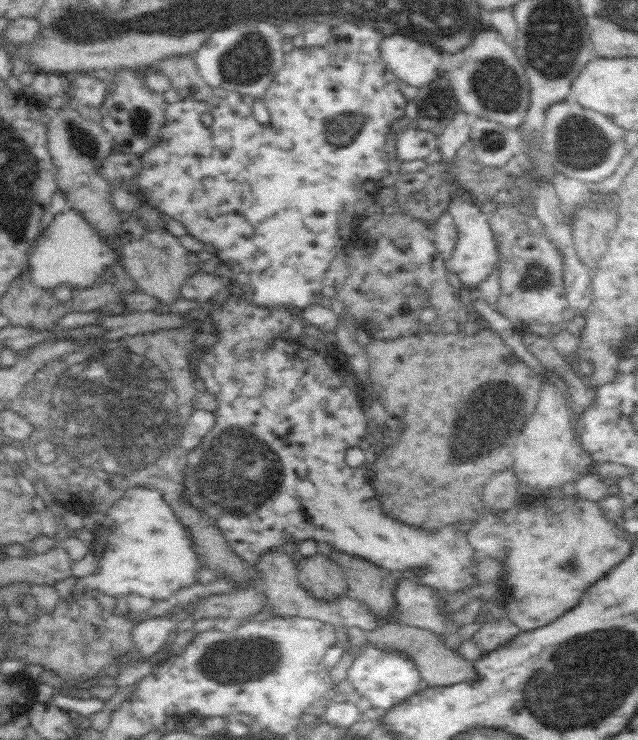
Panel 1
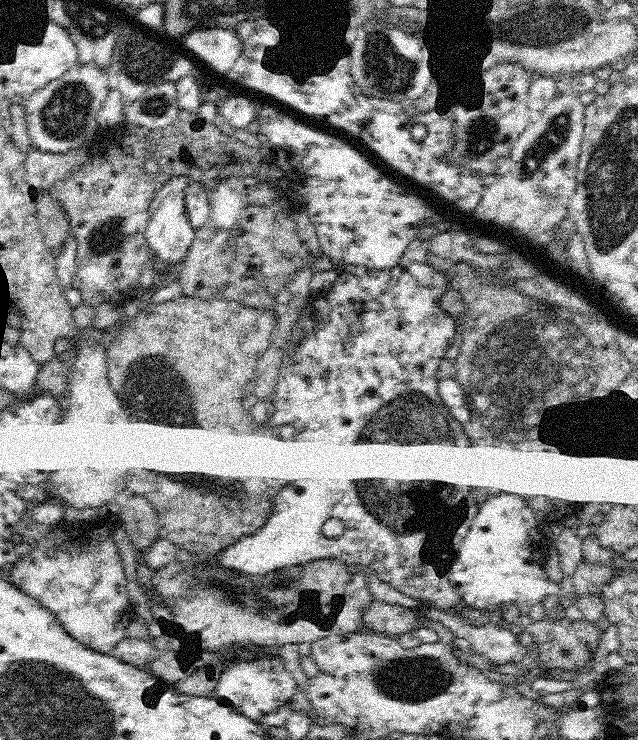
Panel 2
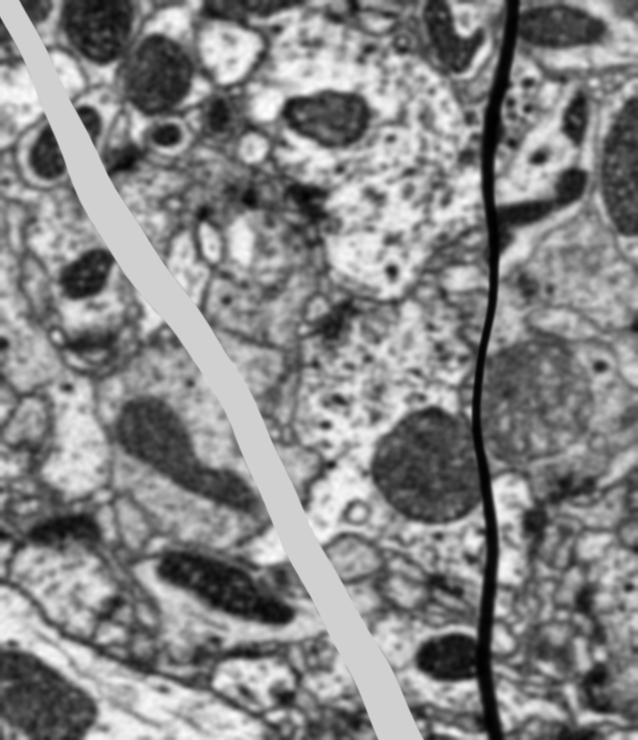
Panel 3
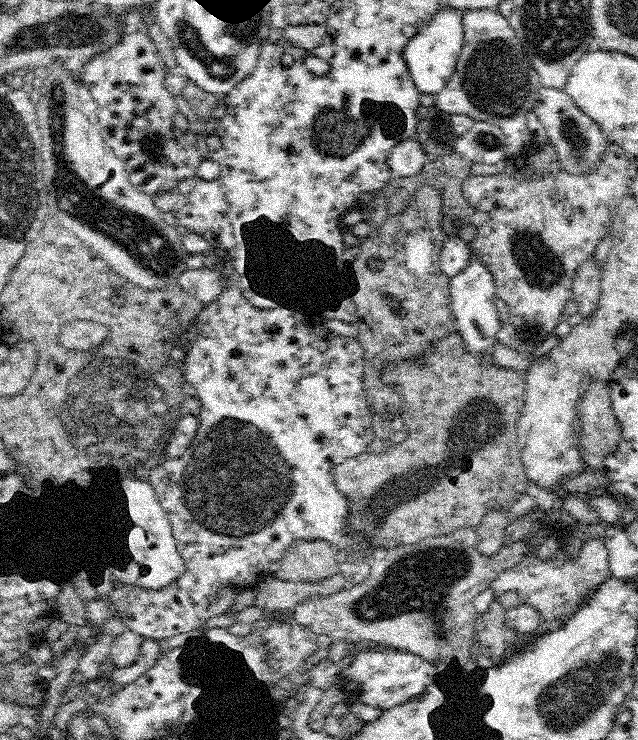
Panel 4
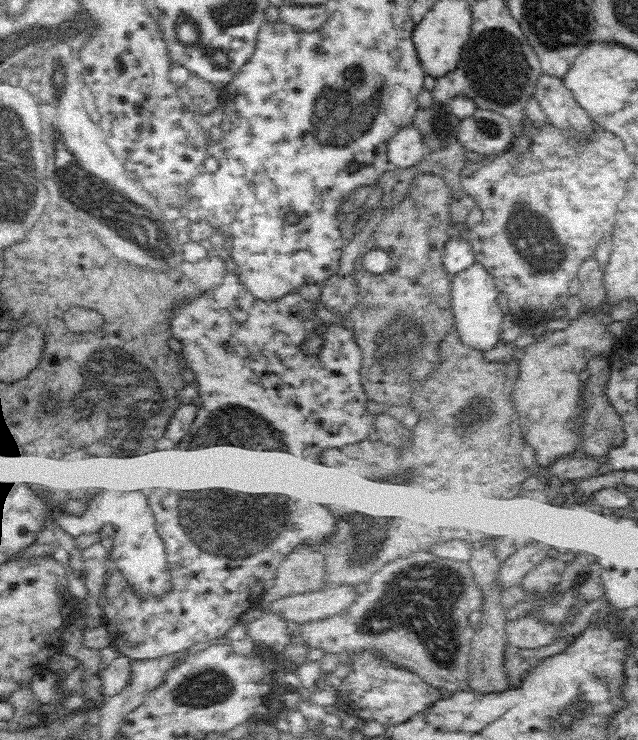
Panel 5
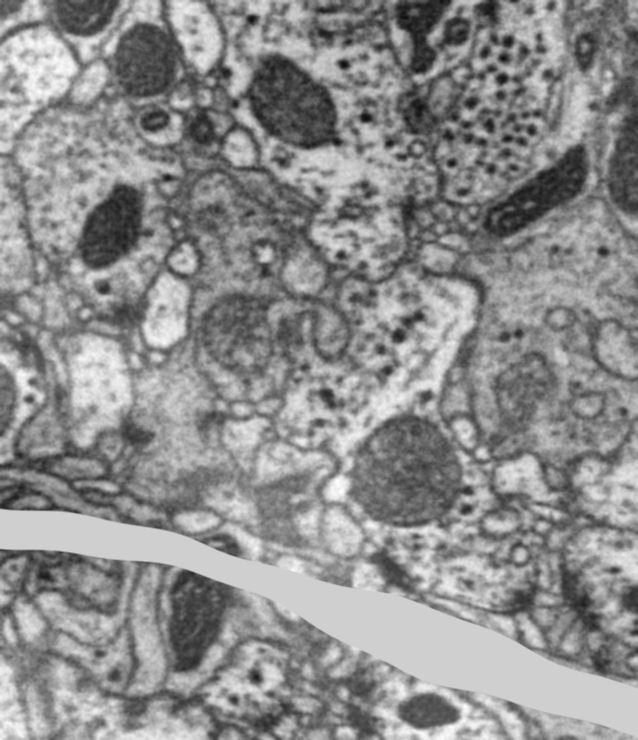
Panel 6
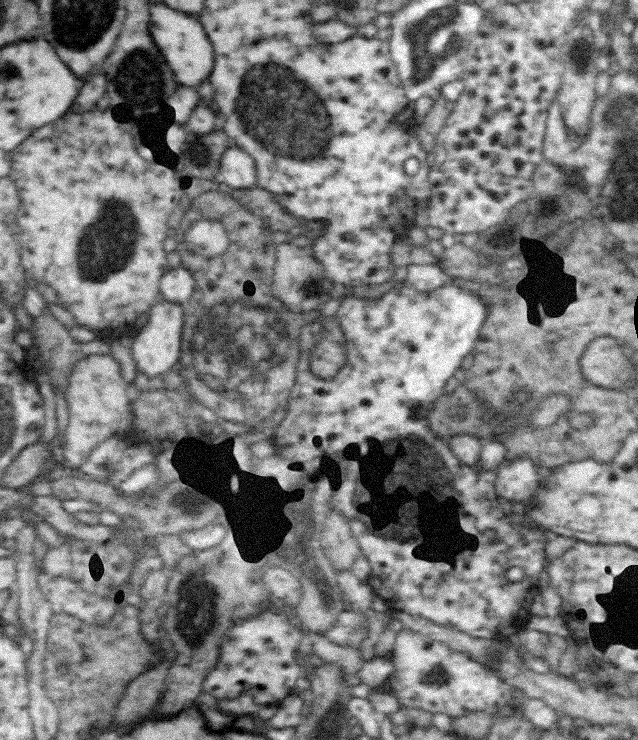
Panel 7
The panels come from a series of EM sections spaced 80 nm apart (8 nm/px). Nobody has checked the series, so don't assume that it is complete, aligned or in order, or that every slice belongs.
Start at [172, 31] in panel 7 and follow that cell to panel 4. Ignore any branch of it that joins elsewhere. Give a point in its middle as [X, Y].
[430, 57]

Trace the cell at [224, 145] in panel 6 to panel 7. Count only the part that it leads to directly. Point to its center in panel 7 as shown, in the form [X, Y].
[235, 168]

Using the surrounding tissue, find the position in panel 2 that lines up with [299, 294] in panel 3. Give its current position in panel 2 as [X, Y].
[284, 260]

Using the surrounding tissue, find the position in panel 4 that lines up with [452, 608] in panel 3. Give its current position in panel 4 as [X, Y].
[218, 617]

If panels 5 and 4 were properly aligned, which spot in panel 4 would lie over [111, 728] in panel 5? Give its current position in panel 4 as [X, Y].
[114, 702]

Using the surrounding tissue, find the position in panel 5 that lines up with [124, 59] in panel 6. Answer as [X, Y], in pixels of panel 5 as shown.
[519, 68]

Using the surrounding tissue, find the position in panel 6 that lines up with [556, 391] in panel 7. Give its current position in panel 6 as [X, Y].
[560, 376]

